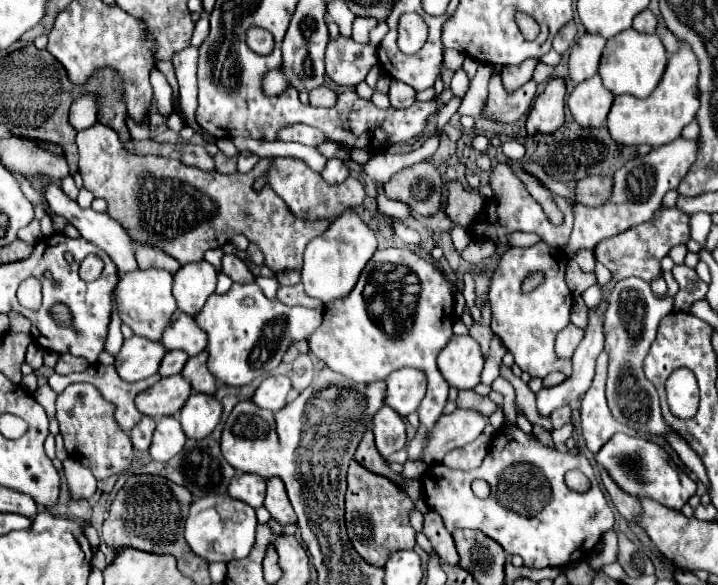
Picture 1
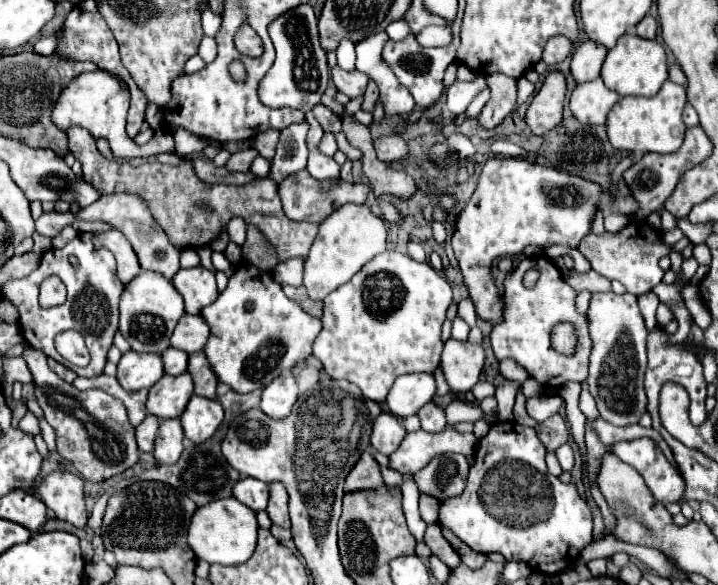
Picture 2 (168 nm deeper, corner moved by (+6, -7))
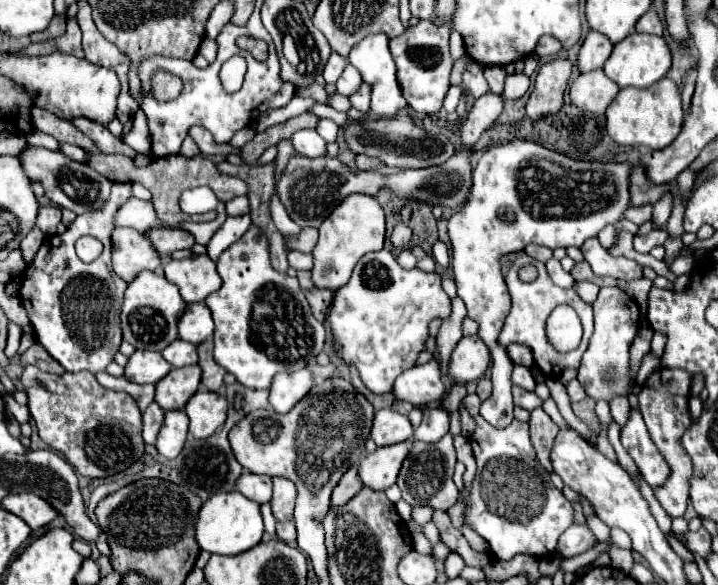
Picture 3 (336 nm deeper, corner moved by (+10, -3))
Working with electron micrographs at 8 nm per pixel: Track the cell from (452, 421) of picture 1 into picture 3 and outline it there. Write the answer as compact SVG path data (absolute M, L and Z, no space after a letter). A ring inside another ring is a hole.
M412 440L378 448L358 462L358 478L364 488L386 490L396 484L400 466L412 448Z

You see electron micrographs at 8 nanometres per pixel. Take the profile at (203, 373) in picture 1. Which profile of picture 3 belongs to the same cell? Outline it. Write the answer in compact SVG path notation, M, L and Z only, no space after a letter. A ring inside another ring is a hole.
M210 338L204 340L202 344L198 344L198 356L200 356L198 364L202 368L202 384L212 392L220 392L224 386L226 370L222 370L222 366L218 366L214 362L212 348L214 348L214 342Z

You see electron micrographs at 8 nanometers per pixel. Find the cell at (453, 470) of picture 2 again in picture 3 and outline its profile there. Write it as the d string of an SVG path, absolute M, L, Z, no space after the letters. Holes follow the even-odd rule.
M446 434L436 444L414 442L402 470L398 474L398 488L402 490L402 500L410 506L430 506L434 510L448 510L458 502L458 488L452 482L456 464L456 452L452 446L452 434Z

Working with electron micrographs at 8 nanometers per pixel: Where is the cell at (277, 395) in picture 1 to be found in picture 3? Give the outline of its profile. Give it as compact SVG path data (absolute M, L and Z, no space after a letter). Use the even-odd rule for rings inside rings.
M308 368L274 376L274 382L270 388L272 410L286 414L312 390L312 386L314 386L314 376Z

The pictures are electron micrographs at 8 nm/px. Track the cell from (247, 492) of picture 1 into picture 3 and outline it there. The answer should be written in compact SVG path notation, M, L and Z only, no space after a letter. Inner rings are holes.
M244 472L238 478L238 492L242 492L246 498L250 498L258 504L270 502L270 498L272 498L272 478Z

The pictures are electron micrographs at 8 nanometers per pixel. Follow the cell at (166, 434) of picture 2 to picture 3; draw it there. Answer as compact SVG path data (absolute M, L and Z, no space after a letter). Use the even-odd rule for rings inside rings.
M182 410L166 412L164 426L158 434L156 448L162 458L176 458L182 452L182 446L188 436L188 416Z

